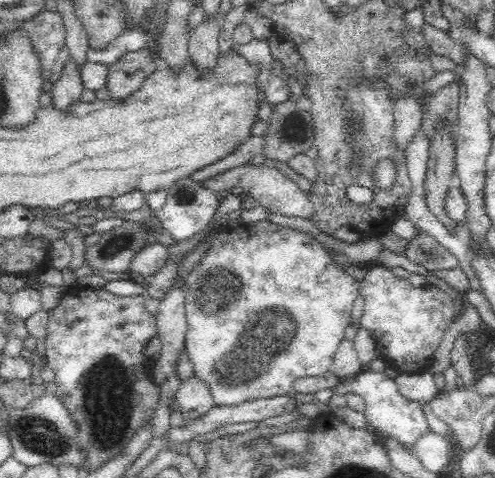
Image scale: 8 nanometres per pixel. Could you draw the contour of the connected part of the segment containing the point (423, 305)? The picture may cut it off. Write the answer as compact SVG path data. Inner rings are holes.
M383 264L374 266L370 270L368 270L367 273L365 273L365 277L363 277L361 281L359 281L359 288L360 295L361 297L363 297L363 301L365 302L361 324L366 329L369 329L370 331L375 331L375 333L377 333L380 348L380 358L383 358L387 365L392 365L395 369L398 369L400 372L423 373L424 371L429 370L429 366L431 365L431 363L433 363L433 355L437 348L439 347L439 344L441 343L443 333L454 320L457 309L456 303L449 296L447 296L446 293L441 291L441 289L438 289L437 287L429 283L420 288L412 287L407 281L407 278L403 279L396 277L391 272L391 270Z

